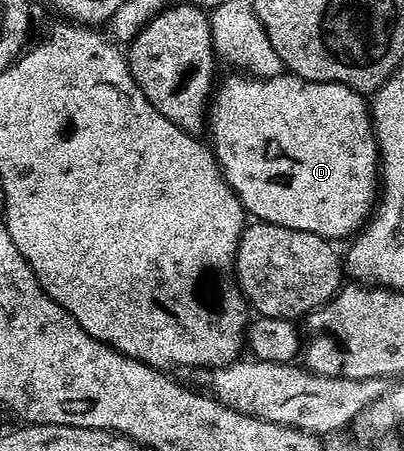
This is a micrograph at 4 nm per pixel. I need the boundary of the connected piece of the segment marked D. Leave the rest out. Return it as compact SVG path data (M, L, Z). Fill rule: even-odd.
M231 73L227 80L218 84L213 98L209 103L209 131L211 127L211 139L209 146L223 170L223 176L227 184L233 189L233 193L241 201L244 212L248 216L265 223L285 225L289 229L301 229L309 233L317 233L322 239L332 241L346 240L354 236L367 226L373 208L377 203L377 184L381 179L381 164L379 161L379 145L375 142L375 125L371 122L371 108L368 100L360 92L344 83L309 83L306 79L284 73L274 75L271 79L252 81L246 74Z

